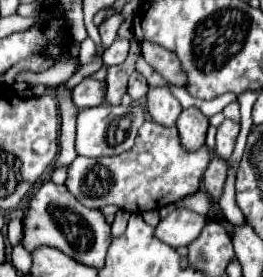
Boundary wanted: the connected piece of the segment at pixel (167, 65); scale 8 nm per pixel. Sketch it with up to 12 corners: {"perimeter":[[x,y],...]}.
{"perimeter":[[142,42],[144,60],[168,82],[186,78],[174,52]]}

